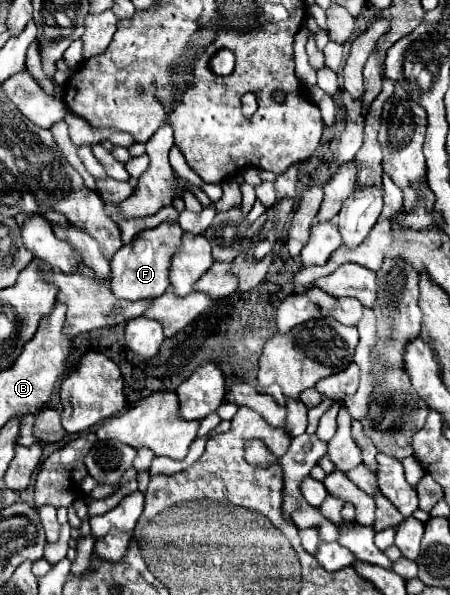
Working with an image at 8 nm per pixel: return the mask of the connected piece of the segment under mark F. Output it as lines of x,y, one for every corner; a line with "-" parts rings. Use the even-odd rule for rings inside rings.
161,223
155,229
139,233
131,243
123,245
111,259
111,291
119,299
139,301
155,299
167,291
169,283
169,265
181,243
181,227
177,223

